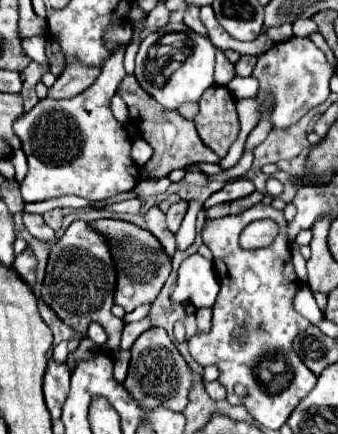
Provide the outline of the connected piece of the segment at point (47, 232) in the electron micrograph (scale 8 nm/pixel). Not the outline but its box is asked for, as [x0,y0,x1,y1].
[22,213,54,241]

